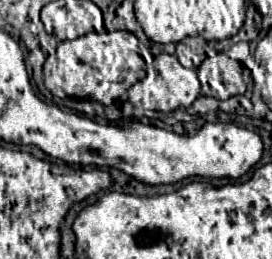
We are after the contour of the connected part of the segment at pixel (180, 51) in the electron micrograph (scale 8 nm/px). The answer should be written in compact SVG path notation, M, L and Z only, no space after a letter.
M199 36L185 38L176 44L176 58L184 68L197 68L206 58L205 43Z

